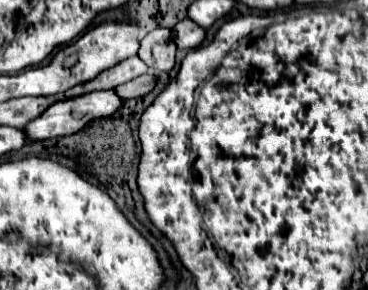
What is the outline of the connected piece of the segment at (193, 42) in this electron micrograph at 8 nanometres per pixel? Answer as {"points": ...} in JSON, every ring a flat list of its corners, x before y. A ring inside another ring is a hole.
{"points":[[182,19,172,27,172,39,178,49,194,49,204,41,204,37,204,29,198,29,198,25,194,25,190,19]]}

